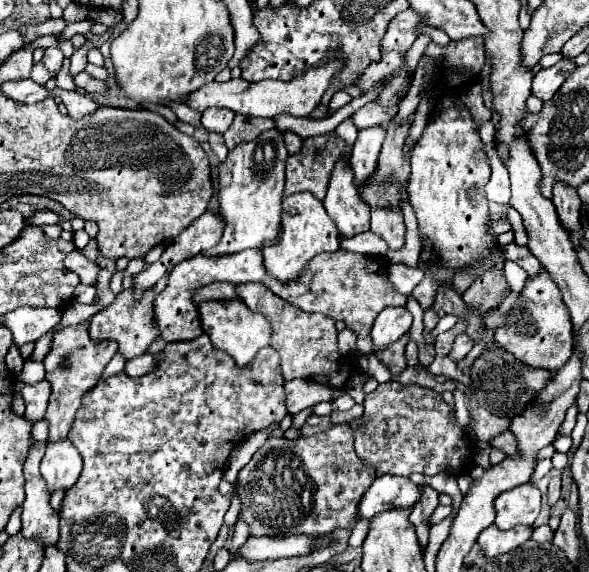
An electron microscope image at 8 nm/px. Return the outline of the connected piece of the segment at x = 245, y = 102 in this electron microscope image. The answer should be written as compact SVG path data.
M331 59L329 63L317 67L317 69L309 69L303 75L291 79L291 81L273 81L273 79L265 79L259 83L249 83L245 79L231 79L227 83L217 83L211 81L209 85L203 85L201 89L197 89L197 93L193 93L193 97L189 97L189 101L185 105L189 105L191 109L203 113L209 107L219 107L219 109L229 109L233 113L243 113L243 115L253 115L253 117L275 117L277 113L289 113L295 117L309 117L309 113L319 105L323 93L327 91L331 77L335 73L339 73L343 69L343 61L339 59Z

